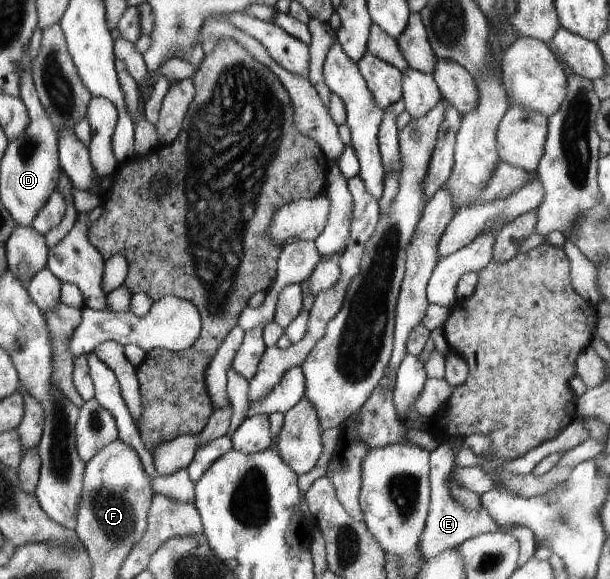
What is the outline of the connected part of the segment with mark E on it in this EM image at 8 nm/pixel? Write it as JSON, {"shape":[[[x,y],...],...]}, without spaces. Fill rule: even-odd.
{"shape":[[[439,444],[430,452],[430,507],[427,515],[426,536],[419,541],[421,557],[427,561],[442,551],[447,551],[461,545],[467,539],[489,532],[503,532],[497,523],[487,515],[487,509],[479,506],[475,511],[465,509],[459,501],[453,499],[452,489],[447,485],[447,479],[453,469],[453,453],[447,445]]]}

